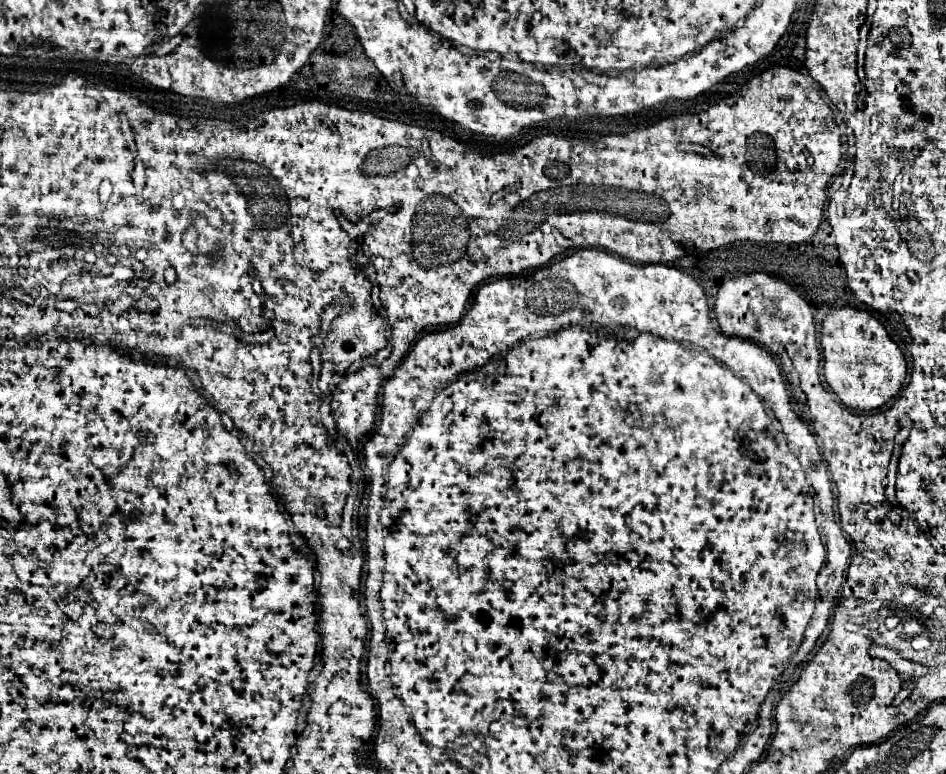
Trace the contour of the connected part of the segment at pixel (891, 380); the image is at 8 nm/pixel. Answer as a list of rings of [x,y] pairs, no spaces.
[[[833,306],[823,320],[823,378],[839,396],[841,404],[851,410],[883,408],[901,390],[907,378],[907,362],[899,346],[889,338],[885,326],[867,310],[851,306]]]

